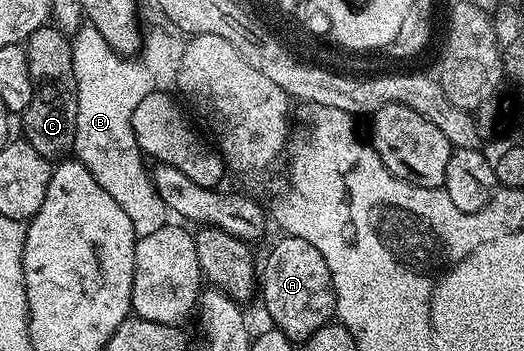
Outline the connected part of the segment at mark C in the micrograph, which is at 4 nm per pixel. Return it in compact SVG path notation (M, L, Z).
M42 26L36 28L29 35L28 40L24 41L23 47L27 54L27 66L31 70L31 102L19 116L21 128L25 131L22 132L23 139L31 146L35 146L35 150L39 150L43 159L60 162L73 152L73 143L75 142L76 84L75 69L72 65L71 40L56 26Z

